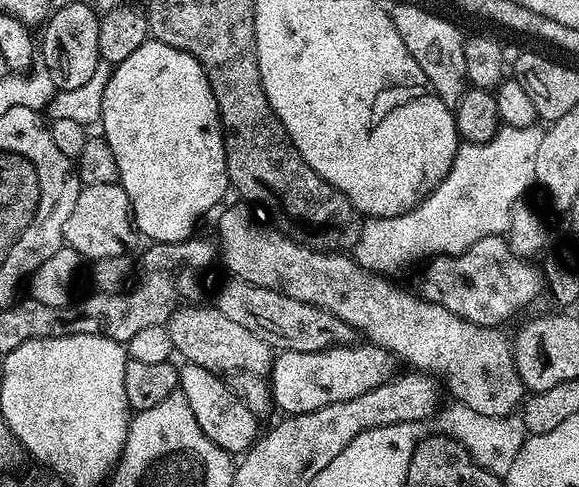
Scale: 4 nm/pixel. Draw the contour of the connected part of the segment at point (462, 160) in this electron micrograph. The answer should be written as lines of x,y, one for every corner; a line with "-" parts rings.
537,124
525,128
502,125
497,135
487,140
487,144
466,142
458,145
457,155
447,176
417,203
415,209
408,210
406,214
399,216
366,217
362,221
360,240
357,241
355,247
357,263
373,274
393,276
396,275
396,270
405,270
408,266
415,265
416,262
421,264
443,254
462,254
464,250
471,248
471,244
479,240
496,234
508,235
512,228
515,211
522,205
521,197
529,189
534,189
537,181
535,155
539,153
539,140
542,133
542,127

